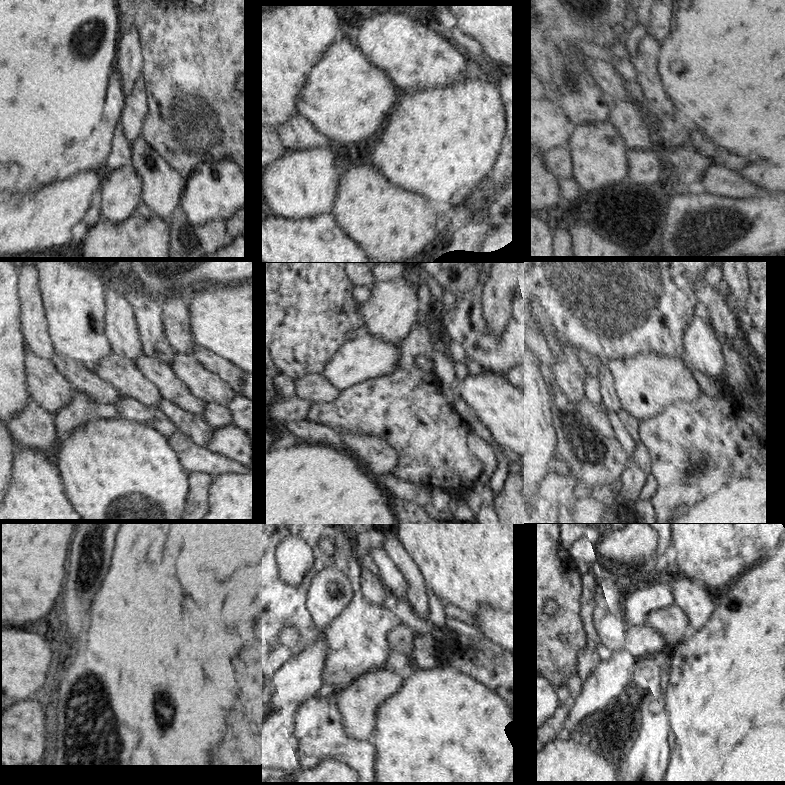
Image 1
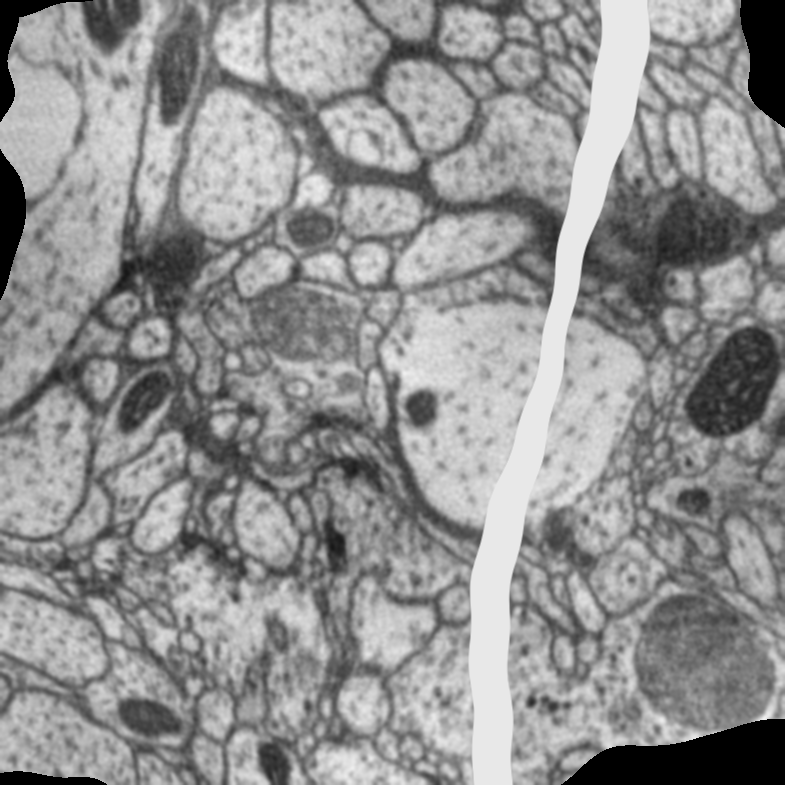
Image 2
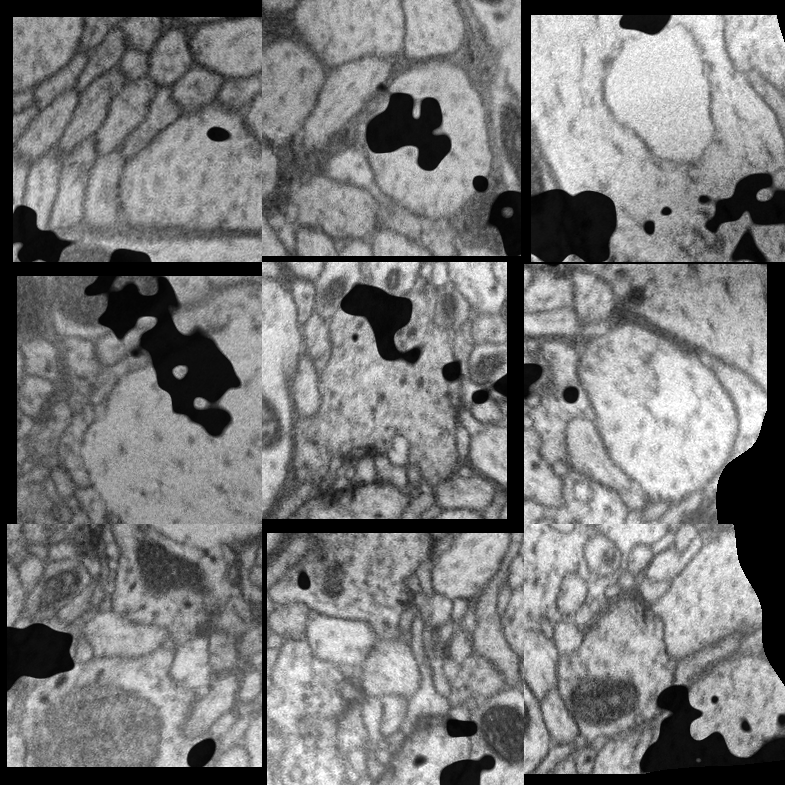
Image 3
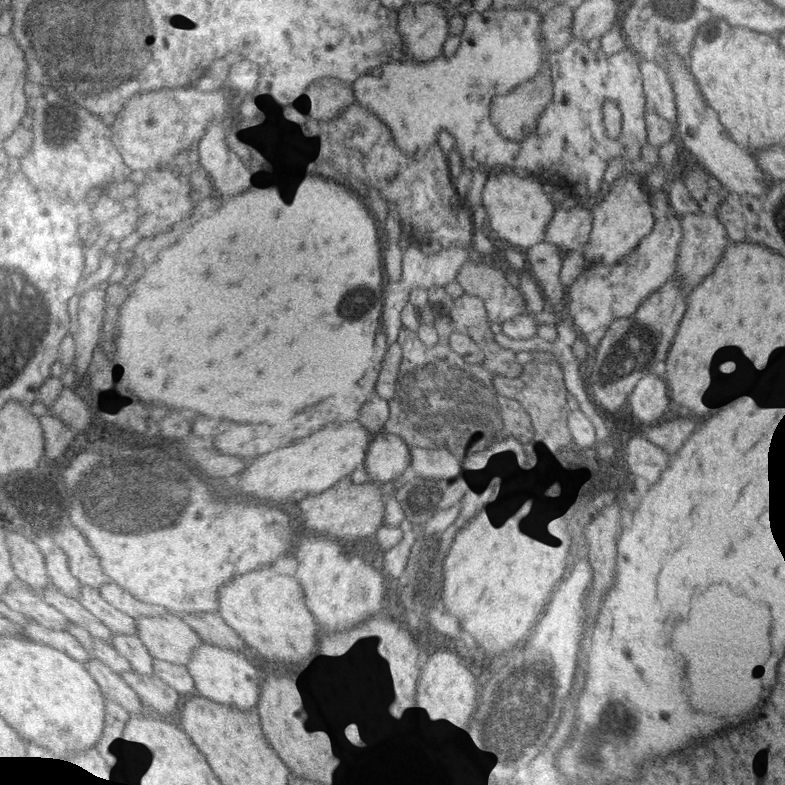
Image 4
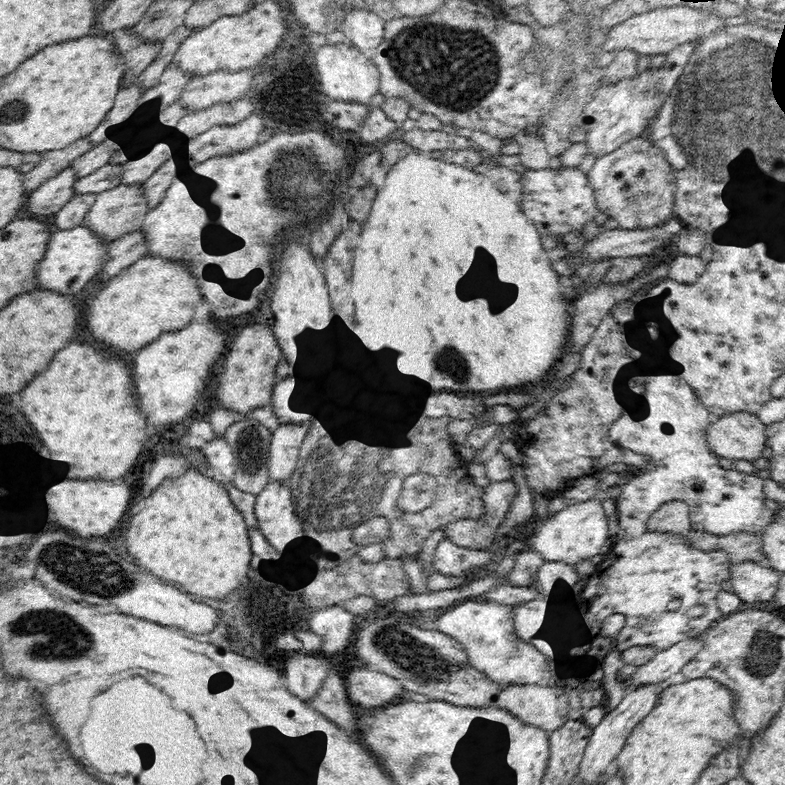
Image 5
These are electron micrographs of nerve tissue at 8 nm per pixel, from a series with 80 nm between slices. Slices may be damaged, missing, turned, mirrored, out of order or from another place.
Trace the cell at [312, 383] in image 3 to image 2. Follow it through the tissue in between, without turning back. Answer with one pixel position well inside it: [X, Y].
[376, 401]

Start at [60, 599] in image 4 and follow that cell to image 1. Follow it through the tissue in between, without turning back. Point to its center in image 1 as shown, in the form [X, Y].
[160, 372]

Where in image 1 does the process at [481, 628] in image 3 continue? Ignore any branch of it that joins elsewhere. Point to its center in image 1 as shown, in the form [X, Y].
[507, 270]

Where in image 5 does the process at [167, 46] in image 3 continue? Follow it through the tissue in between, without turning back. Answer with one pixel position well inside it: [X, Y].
[70, 217]

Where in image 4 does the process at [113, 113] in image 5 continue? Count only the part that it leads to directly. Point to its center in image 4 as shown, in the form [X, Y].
[63, 640]

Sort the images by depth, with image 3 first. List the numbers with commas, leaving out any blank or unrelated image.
3, 1, 2, 5, 4

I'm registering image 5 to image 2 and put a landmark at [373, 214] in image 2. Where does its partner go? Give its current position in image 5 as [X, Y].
[248, 384]

